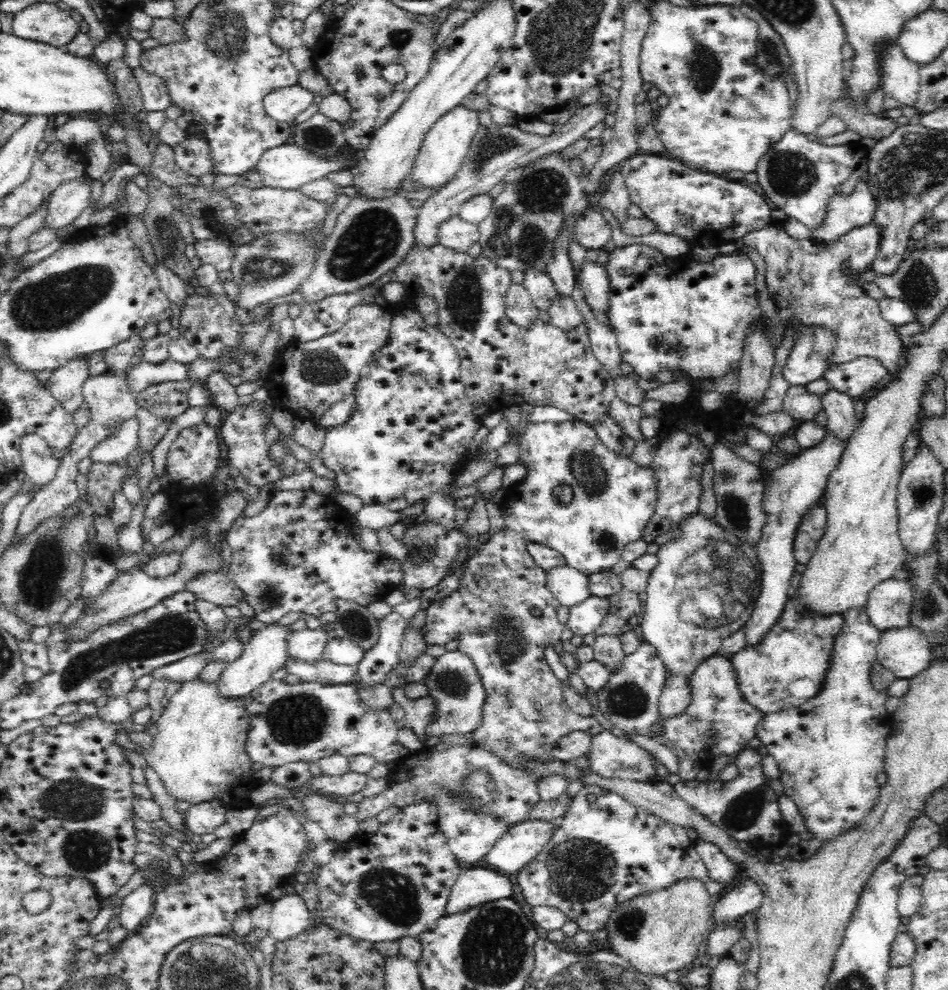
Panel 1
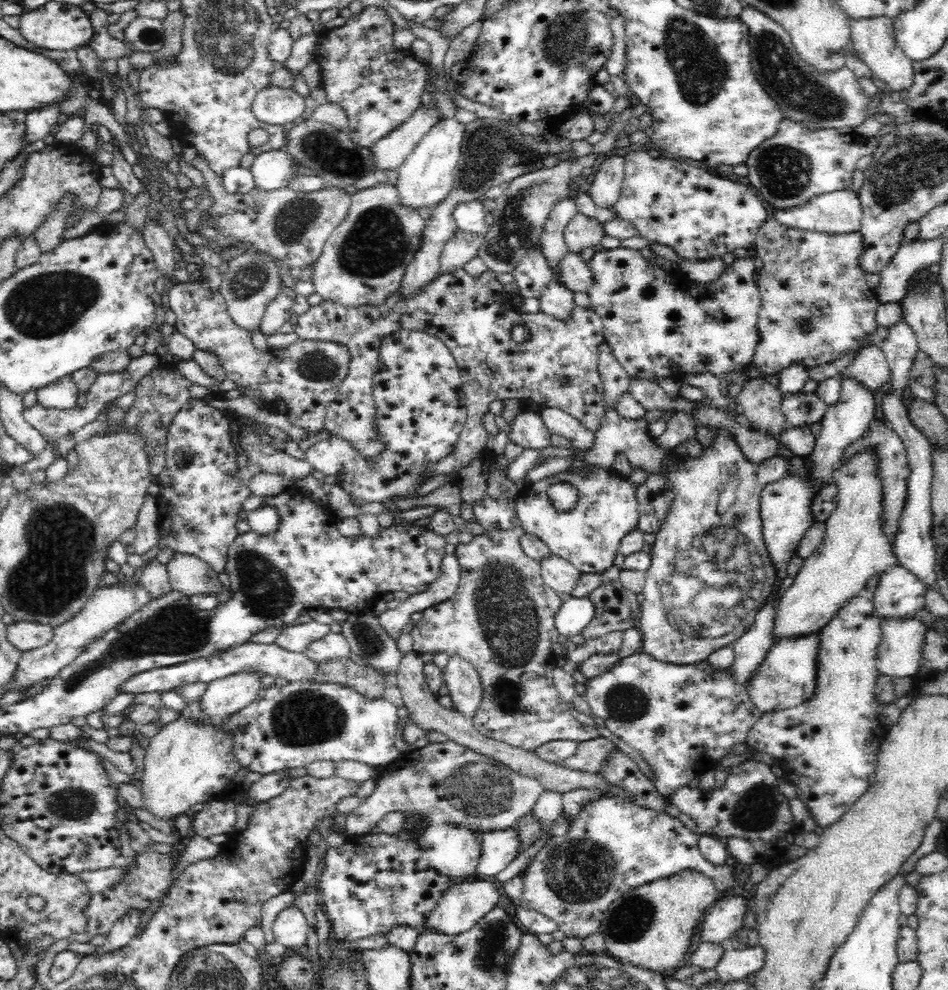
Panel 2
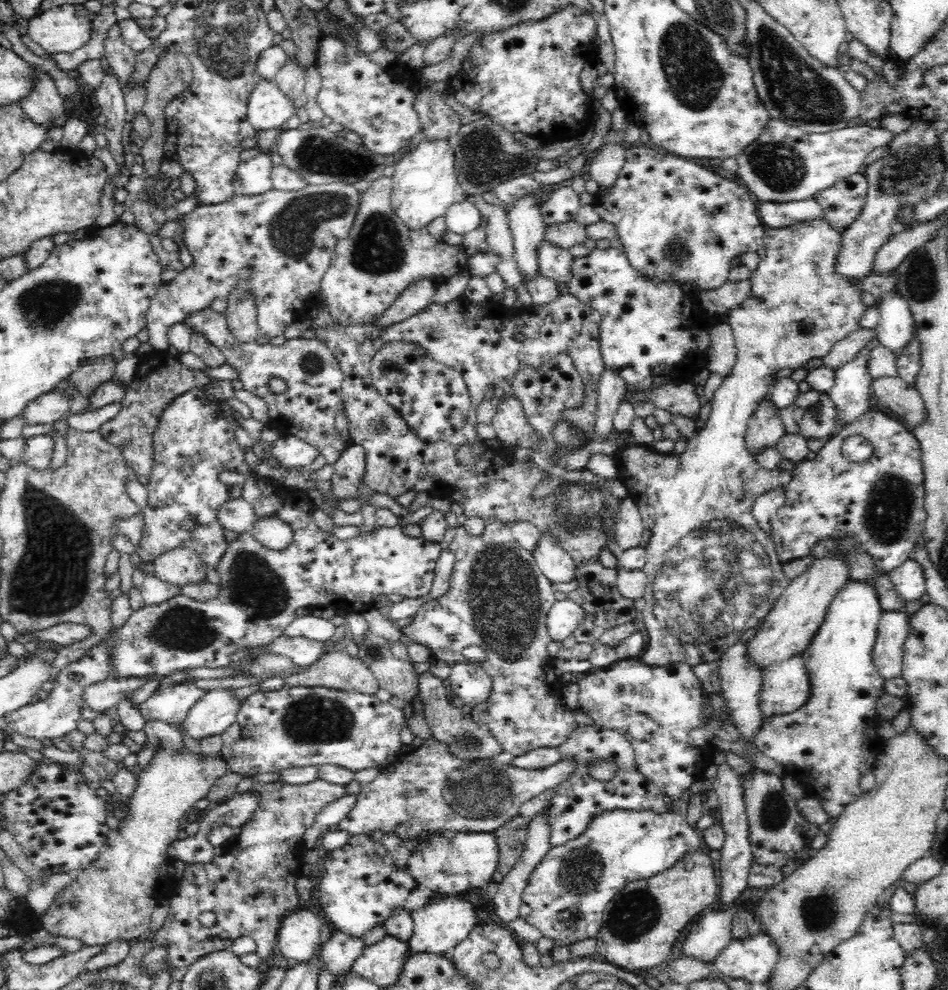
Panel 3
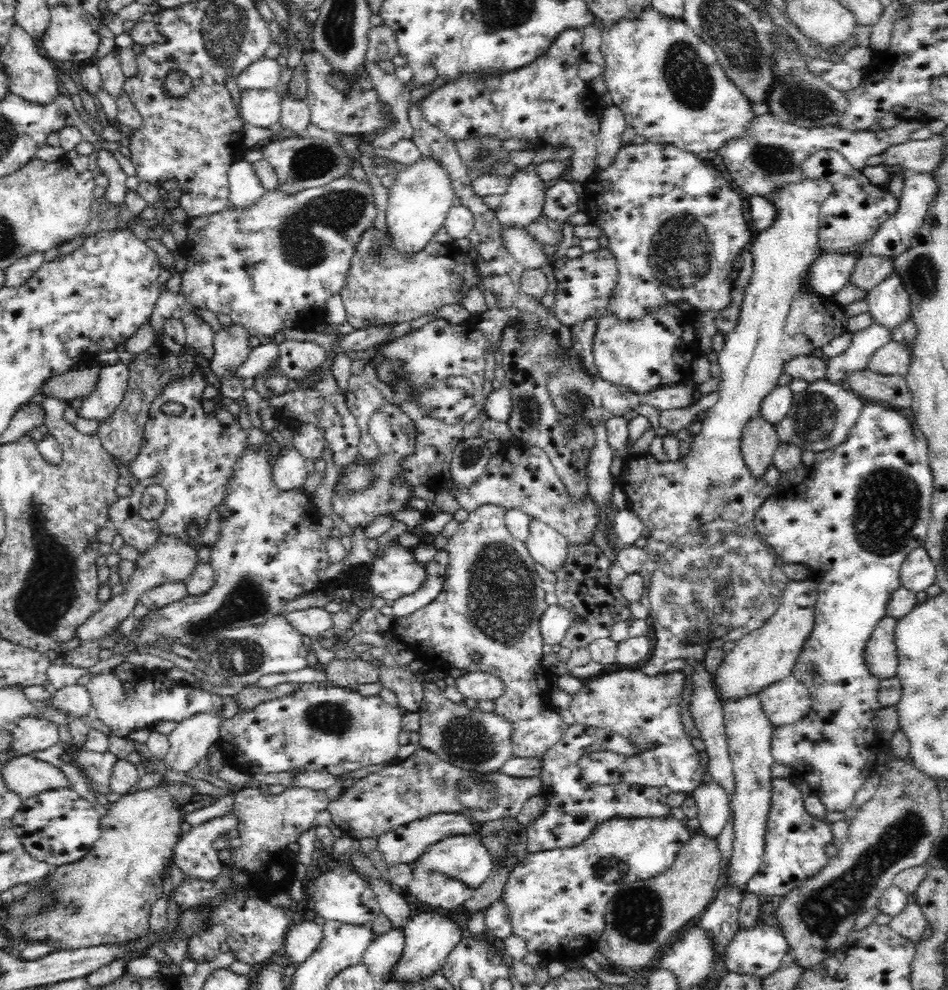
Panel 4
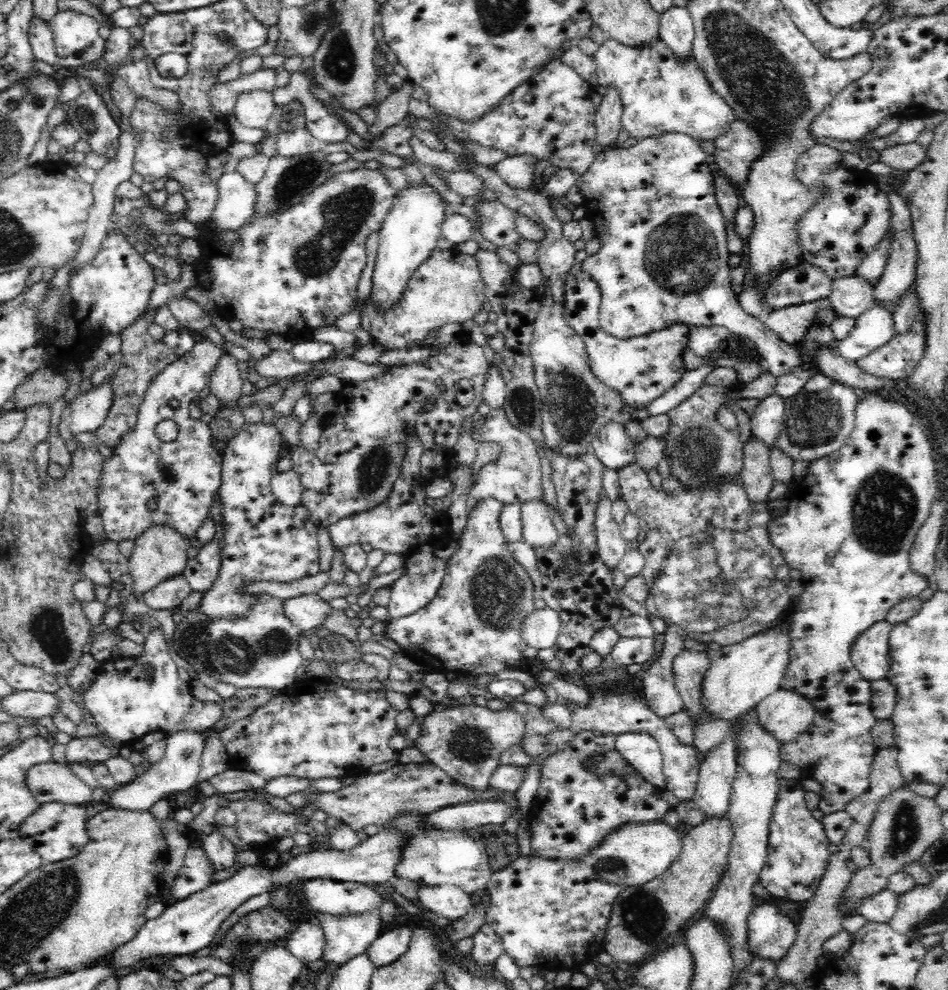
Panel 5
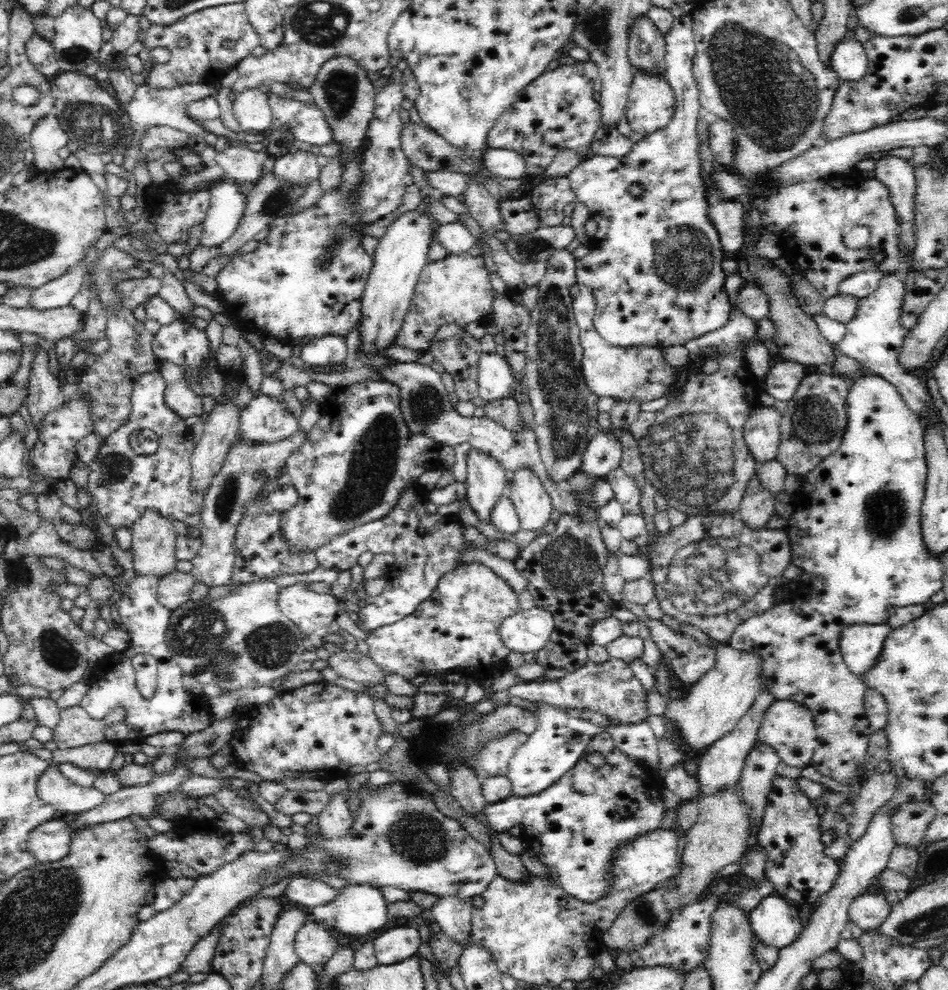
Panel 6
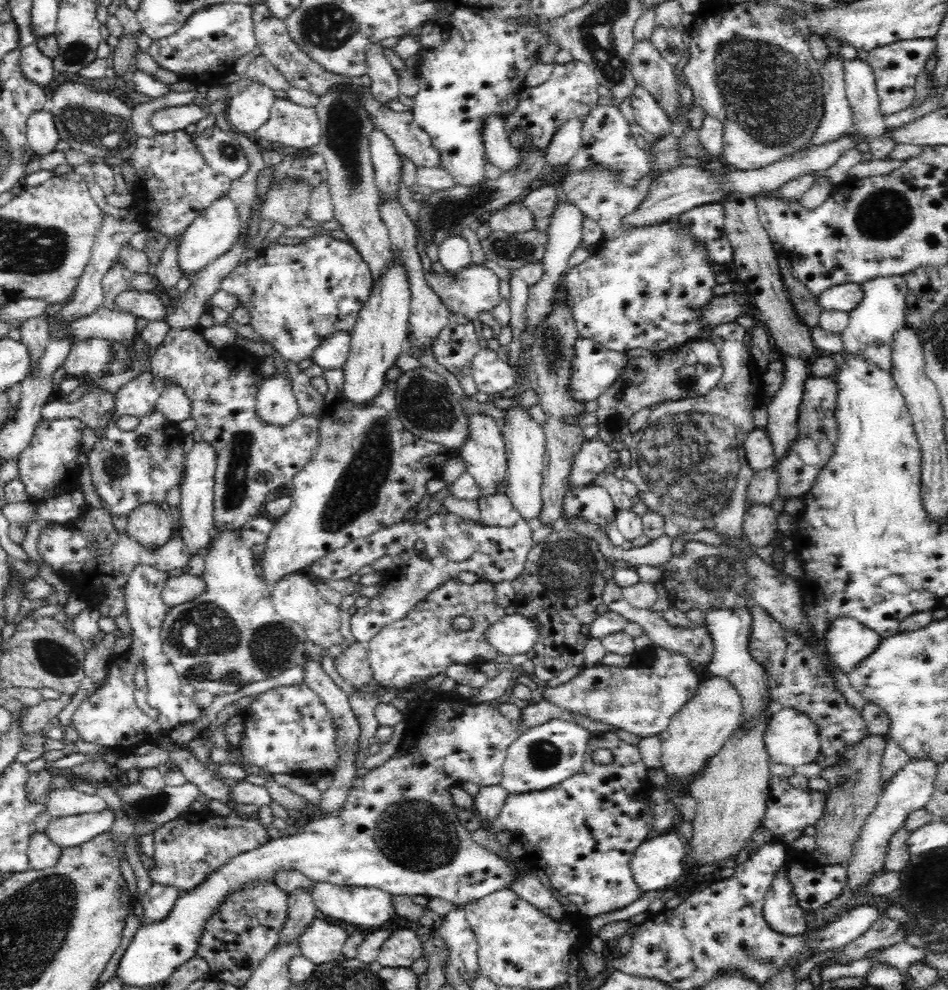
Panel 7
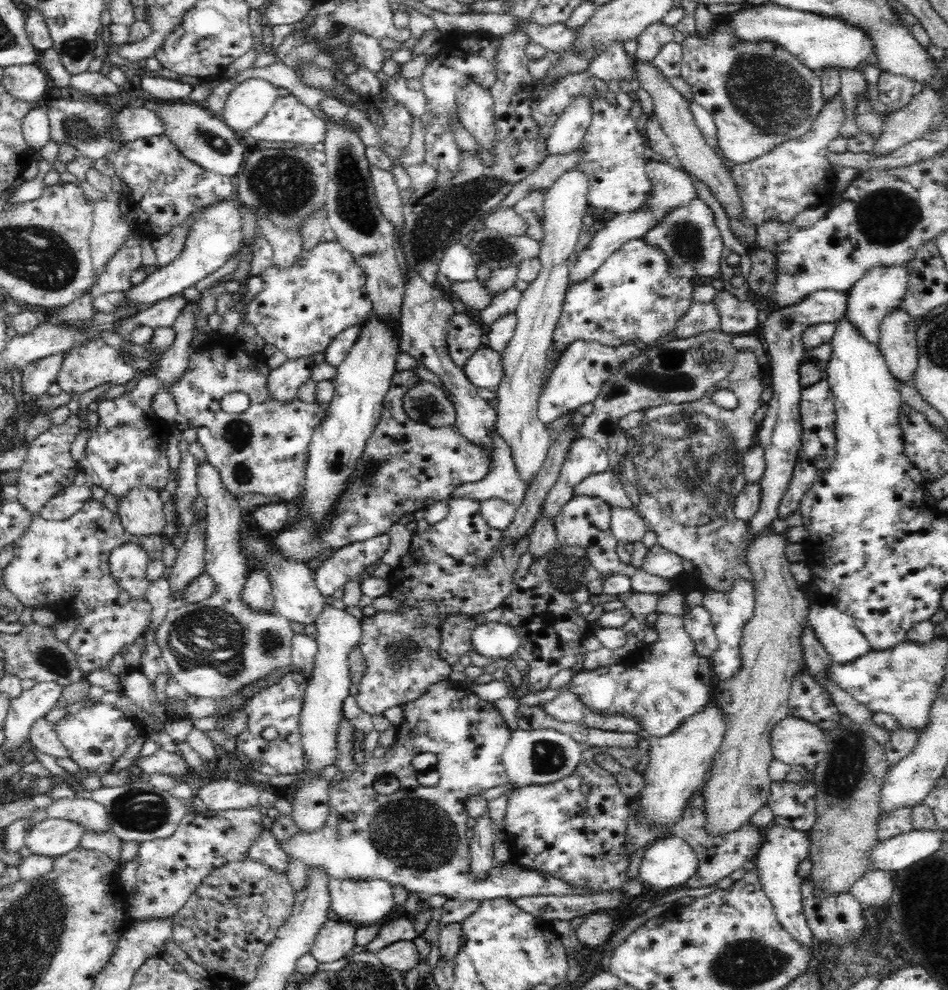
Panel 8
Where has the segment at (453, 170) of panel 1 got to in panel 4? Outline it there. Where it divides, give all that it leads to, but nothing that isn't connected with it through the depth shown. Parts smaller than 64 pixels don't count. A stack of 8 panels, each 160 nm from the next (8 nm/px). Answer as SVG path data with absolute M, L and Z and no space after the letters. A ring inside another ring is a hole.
M422 157L406 165L396 173L396 179L388 190L386 231L392 237L392 248L400 253L420 252L434 233L443 226L449 210L456 204L452 179L440 161Z

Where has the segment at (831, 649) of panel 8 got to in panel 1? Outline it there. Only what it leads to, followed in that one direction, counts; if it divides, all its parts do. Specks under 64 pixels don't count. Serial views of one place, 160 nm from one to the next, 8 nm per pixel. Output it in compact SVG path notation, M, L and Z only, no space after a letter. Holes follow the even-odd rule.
M915 626L884 630L877 644L877 661L892 671L896 679L911 679L930 664L931 658L929 638Z

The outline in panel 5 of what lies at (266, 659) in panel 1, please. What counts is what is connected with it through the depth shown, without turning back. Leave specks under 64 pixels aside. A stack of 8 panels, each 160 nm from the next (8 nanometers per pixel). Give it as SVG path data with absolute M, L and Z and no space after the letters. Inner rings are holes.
M182 729L171 733L166 739L167 748L164 758L156 764L145 764L137 778L128 785L111 790L105 798L109 808L130 810L131 812L151 812L152 806L166 795L184 793L198 783L201 770L201 757L207 741L204 731Z

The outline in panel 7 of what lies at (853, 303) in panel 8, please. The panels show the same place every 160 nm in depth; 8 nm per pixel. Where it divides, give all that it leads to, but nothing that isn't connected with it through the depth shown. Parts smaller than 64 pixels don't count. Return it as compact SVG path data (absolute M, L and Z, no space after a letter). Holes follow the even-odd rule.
M882 276L867 280L863 284L863 300L849 312L848 327L842 332L842 351L861 356L878 368L890 372L892 368L892 343L898 330L905 325L908 286L904 276Z

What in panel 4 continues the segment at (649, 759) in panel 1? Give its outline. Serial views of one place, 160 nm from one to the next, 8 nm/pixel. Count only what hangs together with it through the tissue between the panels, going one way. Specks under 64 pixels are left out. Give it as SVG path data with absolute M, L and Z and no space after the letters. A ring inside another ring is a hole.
M421 747L412 756L393 765L386 765L380 772L368 774L366 778L354 782L351 788L344 789L338 800L330 802L327 810L331 813L333 823L342 829L344 835L354 839L372 838L439 813L466 815L468 819L474 819L480 825L490 823L492 820L517 818L518 814L522 812L526 800L540 795L542 790L542 780L539 776L515 778L500 771L483 774L482 772L463 770L458 765L449 764L434 755L434 752Z

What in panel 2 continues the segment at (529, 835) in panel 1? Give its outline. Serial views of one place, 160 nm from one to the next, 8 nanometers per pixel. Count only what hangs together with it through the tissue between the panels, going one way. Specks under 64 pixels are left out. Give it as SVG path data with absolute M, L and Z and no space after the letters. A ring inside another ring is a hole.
M516 827L480 833L480 858L474 877L493 879L520 853L520 835Z

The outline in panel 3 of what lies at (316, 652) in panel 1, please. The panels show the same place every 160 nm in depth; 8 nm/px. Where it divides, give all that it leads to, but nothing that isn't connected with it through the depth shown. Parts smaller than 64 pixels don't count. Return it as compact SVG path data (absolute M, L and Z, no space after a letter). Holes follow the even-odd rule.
M314 615L296 616L285 628L285 636L306 637L325 643L334 634L336 626L328 619L316 617Z

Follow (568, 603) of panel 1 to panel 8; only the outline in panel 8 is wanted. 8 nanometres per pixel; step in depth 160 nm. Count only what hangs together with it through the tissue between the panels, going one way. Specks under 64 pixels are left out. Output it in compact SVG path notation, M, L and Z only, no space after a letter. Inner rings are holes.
M572 168L554 180L544 193L543 241L540 249L542 270L534 282L522 293L514 314L517 328L510 343L501 353L504 376L497 388L498 408L496 429L510 445L517 475L529 487L542 468L552 441L546 425L540 421L537 405L541 396L542 374L546 368L546 354L553 346L554 330L563 310L569 286L570 262L568 258L578 242L582 218L587 212L589 180L585 172Z

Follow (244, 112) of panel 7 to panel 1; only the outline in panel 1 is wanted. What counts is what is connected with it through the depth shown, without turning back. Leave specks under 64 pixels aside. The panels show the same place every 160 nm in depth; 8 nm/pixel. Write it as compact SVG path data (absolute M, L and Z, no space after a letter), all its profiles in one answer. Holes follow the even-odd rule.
M295 84L266 94L262 105L270 118L293 124L296 116L317 100L315 93Z

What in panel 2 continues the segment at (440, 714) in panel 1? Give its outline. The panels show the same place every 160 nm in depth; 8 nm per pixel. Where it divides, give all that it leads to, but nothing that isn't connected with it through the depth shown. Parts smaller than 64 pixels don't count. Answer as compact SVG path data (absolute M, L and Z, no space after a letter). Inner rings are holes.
M451 656L443 670L443 683L448 688L453 709L472 719L483 697L481 678L474 665L461 656Z

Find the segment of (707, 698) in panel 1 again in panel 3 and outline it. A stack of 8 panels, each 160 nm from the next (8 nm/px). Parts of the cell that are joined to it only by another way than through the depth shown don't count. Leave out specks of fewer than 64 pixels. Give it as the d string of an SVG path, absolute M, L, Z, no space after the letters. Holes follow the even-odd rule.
M641 658L618 660L605 669L588 672L579 681L579 687L579 710L592 718L598 726L621 732L634 750L635 762L641 776L650 780L660 793L670 796L675 802L679 802L680 794L693 782L703 780L704 771L710 765L708 760L712 758L710 750L716 748L713 746L715 737L722 741L741 740L740 731L728 713L726 697L718 691L711 694L710 700L704 701L702 685L690 664L673 663L660 667L650 666ZM709 703L713 707L714 717L704 721L700 719L702 704Z

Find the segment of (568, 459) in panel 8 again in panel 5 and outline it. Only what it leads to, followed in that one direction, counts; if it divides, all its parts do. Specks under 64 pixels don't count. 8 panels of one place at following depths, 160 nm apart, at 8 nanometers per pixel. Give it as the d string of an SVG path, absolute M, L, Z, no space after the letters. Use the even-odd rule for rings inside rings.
M612 421L605 424L590 443L590 450L605 469L618 470L634 463L634 444L626 432L625 424Z

